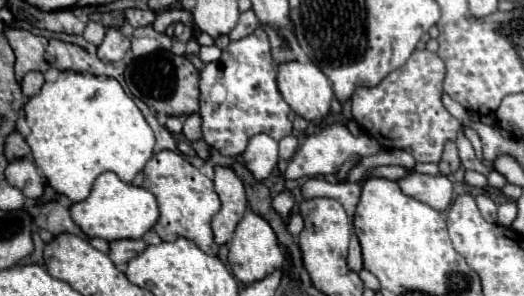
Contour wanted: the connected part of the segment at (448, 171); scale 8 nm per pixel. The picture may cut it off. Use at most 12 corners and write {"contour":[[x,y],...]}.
{"contour":[[454,141],[444,147],[438,163],[442,175],[452,175],[460,167],[458,147]]}

